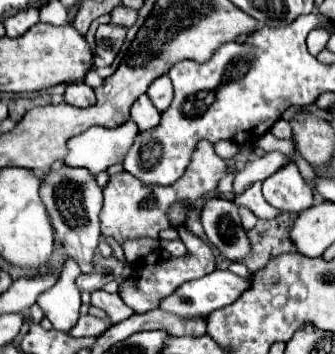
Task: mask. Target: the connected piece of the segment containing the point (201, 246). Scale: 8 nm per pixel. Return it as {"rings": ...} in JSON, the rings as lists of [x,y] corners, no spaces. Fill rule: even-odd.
{"rings":[[[180,226],[178,232],[180,232],[180,238],[184,242],[188,242],[188,254],[186,256],[172,256],[164,248],[158,248],[152,254],[144,256],[142,262],[138,262],[138,268],[140,268],[138,280],[136,282],[126,282],[118,290],[120,296],[122,296],[122,300],[134,312],[148,312],[148,310],[158,308],[160,300],[166,298],[166,296],[170,296],[180,284],[184,284],[188,280],[194,280],[194,278],[200,278],[200,276],[204,276],[204,274],[208,274],[208,272],[214,270],[214,254],[210,252],[210,248],[198,236],[194,236],[188,228]]]}

